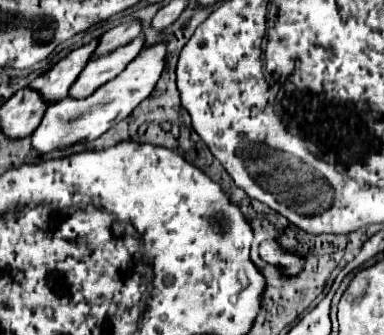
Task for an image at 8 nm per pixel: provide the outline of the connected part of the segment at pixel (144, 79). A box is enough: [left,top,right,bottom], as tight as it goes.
[32,41,168,153]

